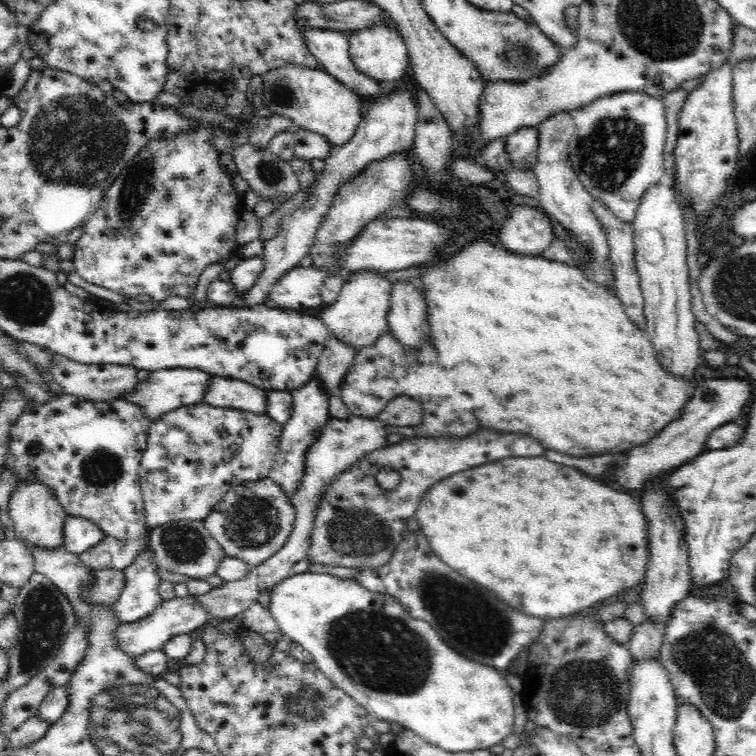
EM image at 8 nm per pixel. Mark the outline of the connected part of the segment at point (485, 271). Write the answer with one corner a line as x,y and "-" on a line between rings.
476,240
462,245
460,250
448,260
440,260
425,268
419,275
420,291
426,301
426,321
430,327
429,340
438,352
438,357
444,356
448,364
444,364
446,372
452,372
456,378
454,384
462,392
466,392
474,400
474,416
480,420
480,426
498,430
498,432
514,432
514,434
530,434
544,448
558,450
568,456
592,456
600,452
622,452
634,448
634,444
646,444
652,436
656,436
668,422
672,422
680,408
690,400
699,380
686,381
682,377
664,372
654,358
652,344
648,335
638,330
634,323
624,313
620,300
608,289
588,281
582,271
572,263
559,263
548,260
541,254
516,254
501,246
496,240

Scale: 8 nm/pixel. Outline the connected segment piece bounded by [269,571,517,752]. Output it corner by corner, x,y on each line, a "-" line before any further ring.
309,571
304,574
292,574
291,577
282,580
276,588
271,590
269,596
269,611
277,622
279,630
306,650
312,656
312,660
317,664
319,670
332,680
338,688
341,688
346,694
354,698
358,704
361,704
374,720
380,719
399,724
406,732
416,734
427,743
438,745
446,752
474,752
475,750
487,749
502,742
508,734
512,734
514,730
512,698
517,686
511,681
510,674
504,676
502,671
476,664
472,660
466,660
465,656
460,655
449,645
446,645
428,622
416,620
416,618
410,616
397,598
380,592
370,592
354,579
343,580
336,576
330,576
330,574
311,573

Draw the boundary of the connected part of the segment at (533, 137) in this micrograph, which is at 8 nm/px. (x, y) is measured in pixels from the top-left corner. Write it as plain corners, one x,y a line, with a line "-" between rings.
522,127
505,136
506,152
512,160
512,167
520,171
532,170
536,163
539,132
537,127

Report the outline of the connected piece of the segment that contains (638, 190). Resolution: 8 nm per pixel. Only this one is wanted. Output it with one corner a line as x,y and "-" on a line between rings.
622,92
602,96
584,108
570,111
569,114
577,128
570,139
568,148
569,162
574,175
578,177
578,181
594,200
602,201
604,207
622,223
632,225
636,218
636,209
645,192
650,187
666,180
663,154
666,144
667,118
663,103
640,92

